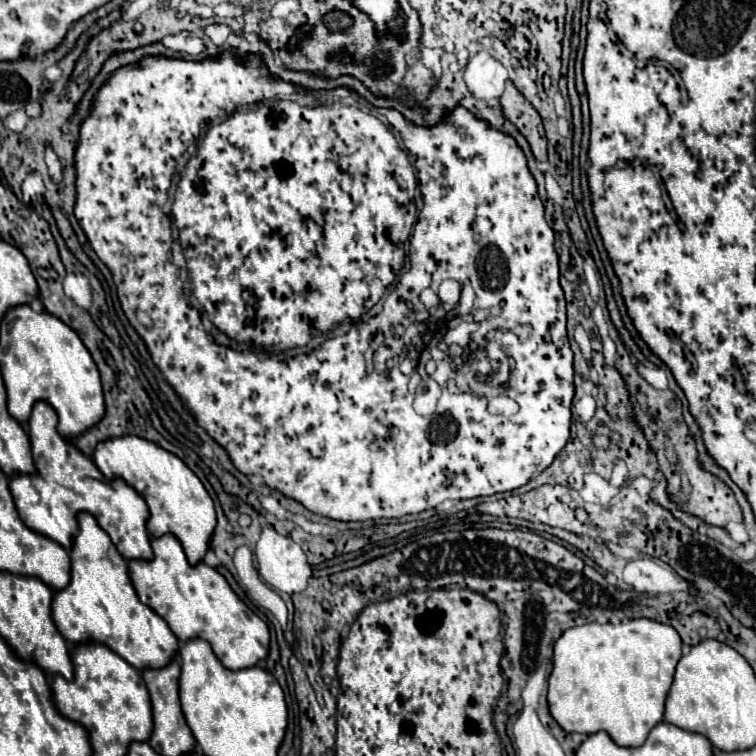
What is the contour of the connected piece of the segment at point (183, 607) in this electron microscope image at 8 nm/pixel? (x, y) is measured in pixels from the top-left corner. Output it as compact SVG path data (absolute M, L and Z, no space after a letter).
M172 534L152 538L152 550L154 558L150 562L146 560L128 562L130 578L142 604L152 608L158 616L162 616L180 642L192 638L202 638L210 642L218 660L222 660L222 664L230 670L252 668L254 664L258 664L268 656L270 648L268 624L262 618L258 618L232 592L222 574L218 574L204 562L192 568L186 560L180 542Z

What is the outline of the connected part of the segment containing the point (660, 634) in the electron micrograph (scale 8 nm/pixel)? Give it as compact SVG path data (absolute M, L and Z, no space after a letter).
M656 620L574 626L554 646L554 668L548 678L550 714L564 732L594 734L604 730L618 746L642 746L650 728L662 722L666 694L680 658L678 632Z

